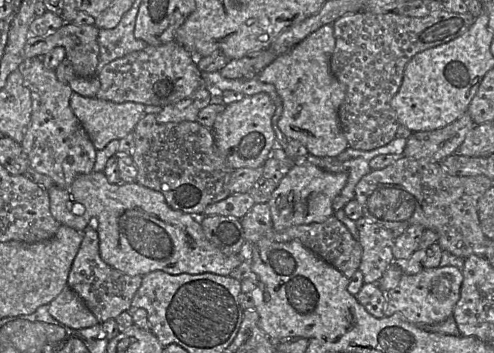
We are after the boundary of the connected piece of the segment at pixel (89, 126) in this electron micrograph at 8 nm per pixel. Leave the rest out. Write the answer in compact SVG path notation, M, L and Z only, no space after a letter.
M75 92L71 96L70 107L96 150L102 150L110 141L133 133L139 120L146 115L146 105L141 103L114 103Z

